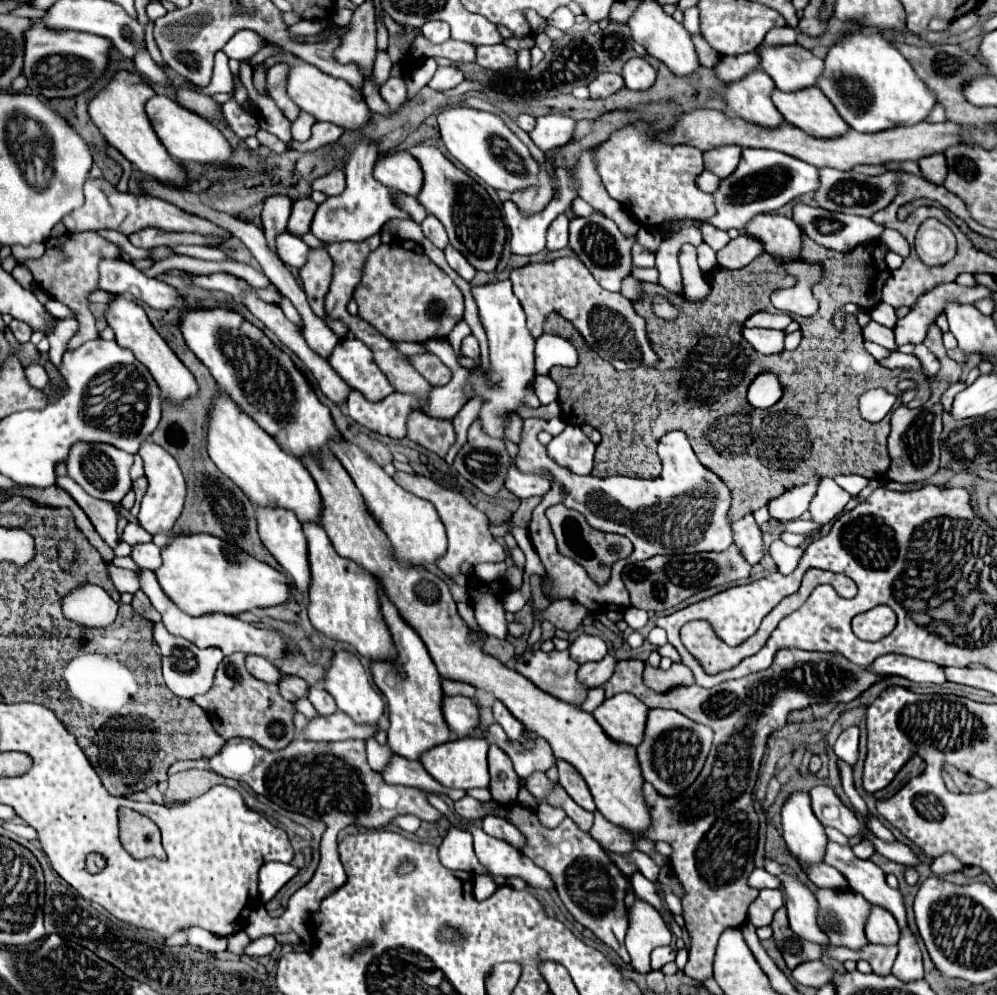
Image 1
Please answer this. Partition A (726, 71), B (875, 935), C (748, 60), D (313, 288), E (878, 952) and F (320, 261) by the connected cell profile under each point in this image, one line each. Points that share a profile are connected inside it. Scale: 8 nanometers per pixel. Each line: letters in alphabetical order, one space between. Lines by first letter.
A C
B
D F
E

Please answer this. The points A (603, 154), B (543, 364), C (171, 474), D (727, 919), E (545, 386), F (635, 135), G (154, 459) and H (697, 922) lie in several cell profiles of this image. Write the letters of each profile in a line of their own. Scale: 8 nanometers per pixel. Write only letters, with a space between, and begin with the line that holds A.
A F
B
C G
D H
E

